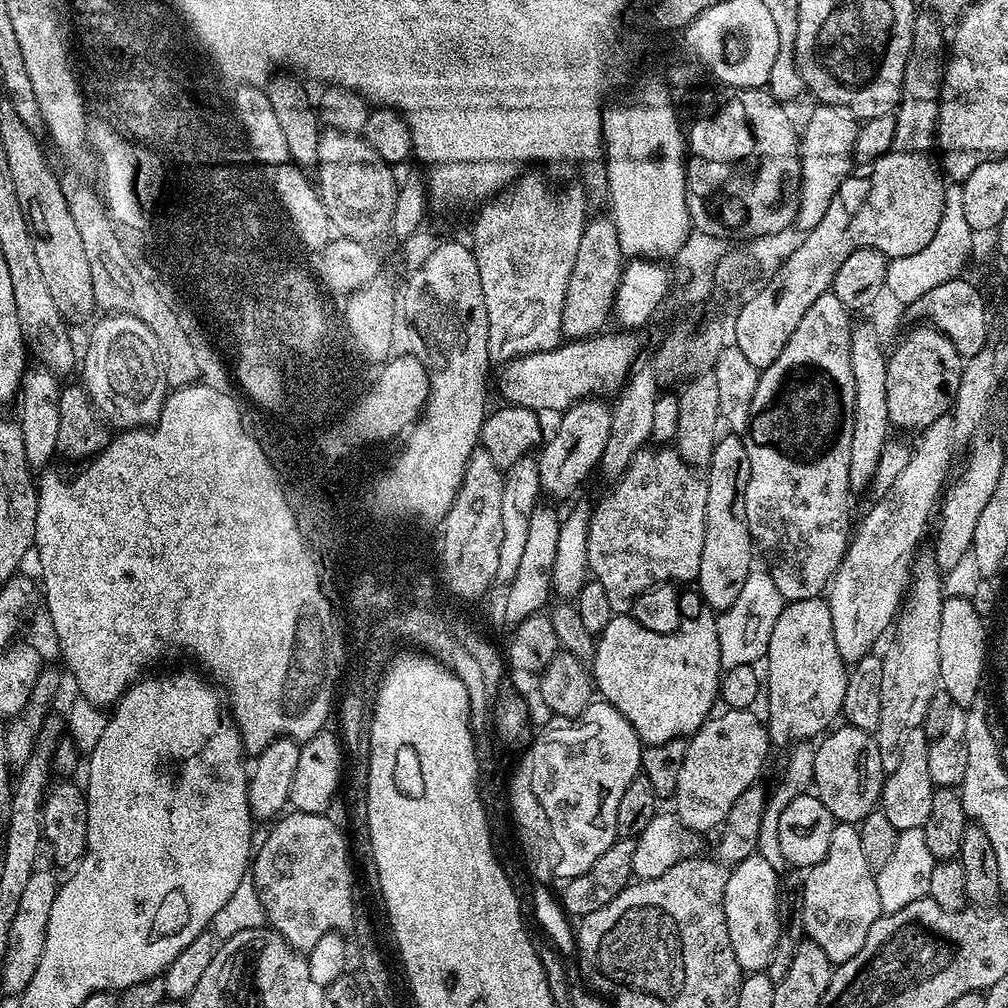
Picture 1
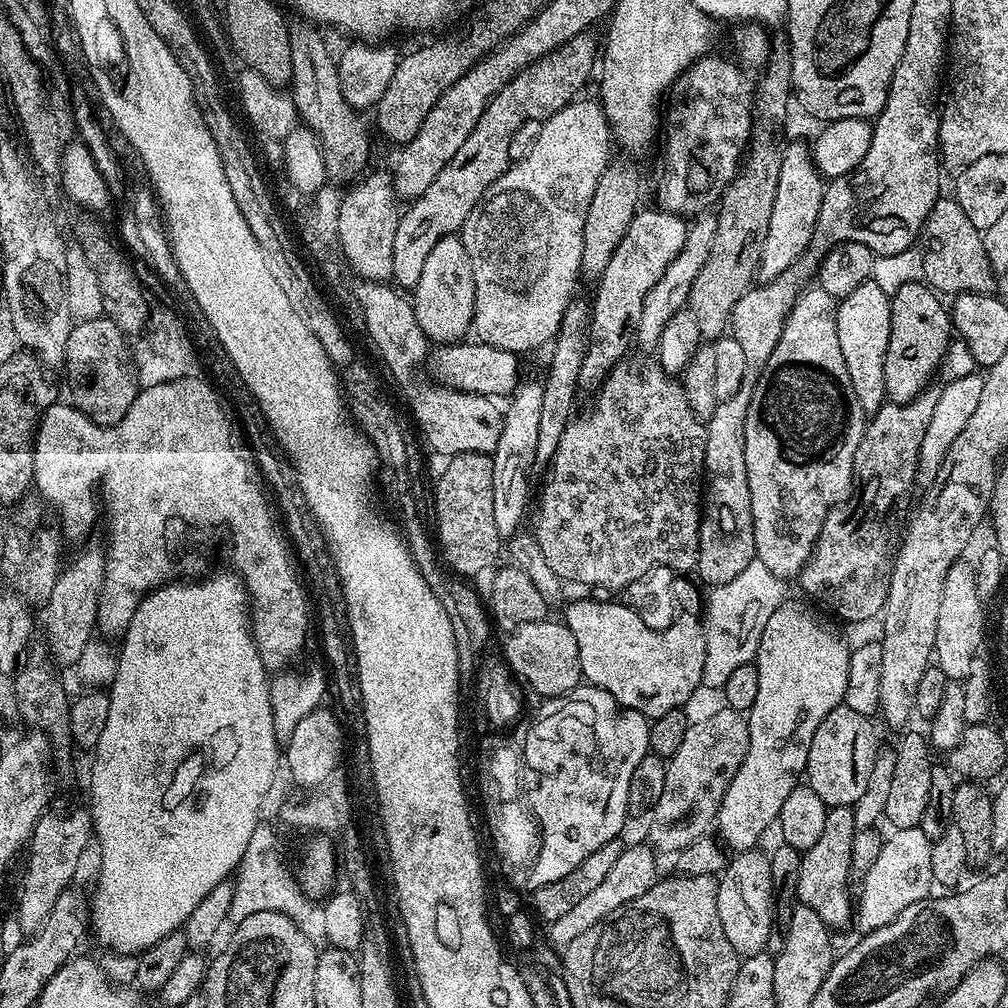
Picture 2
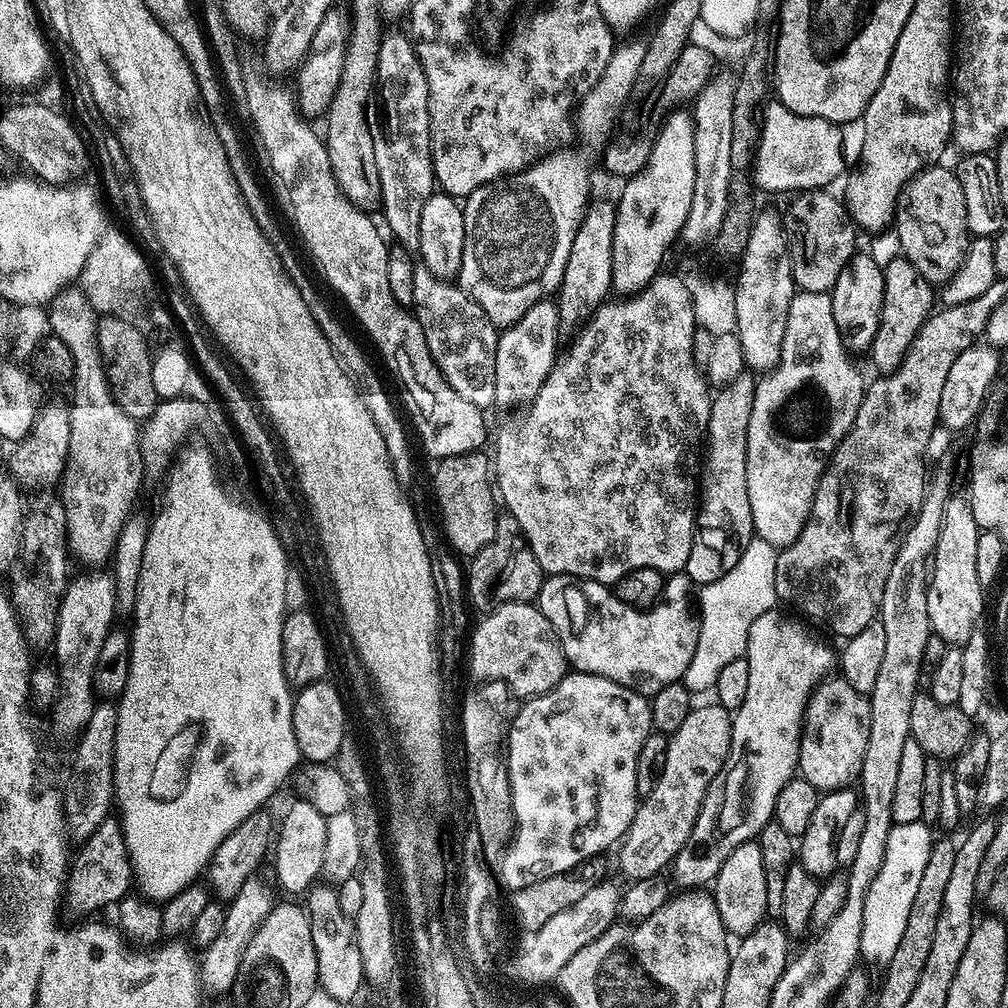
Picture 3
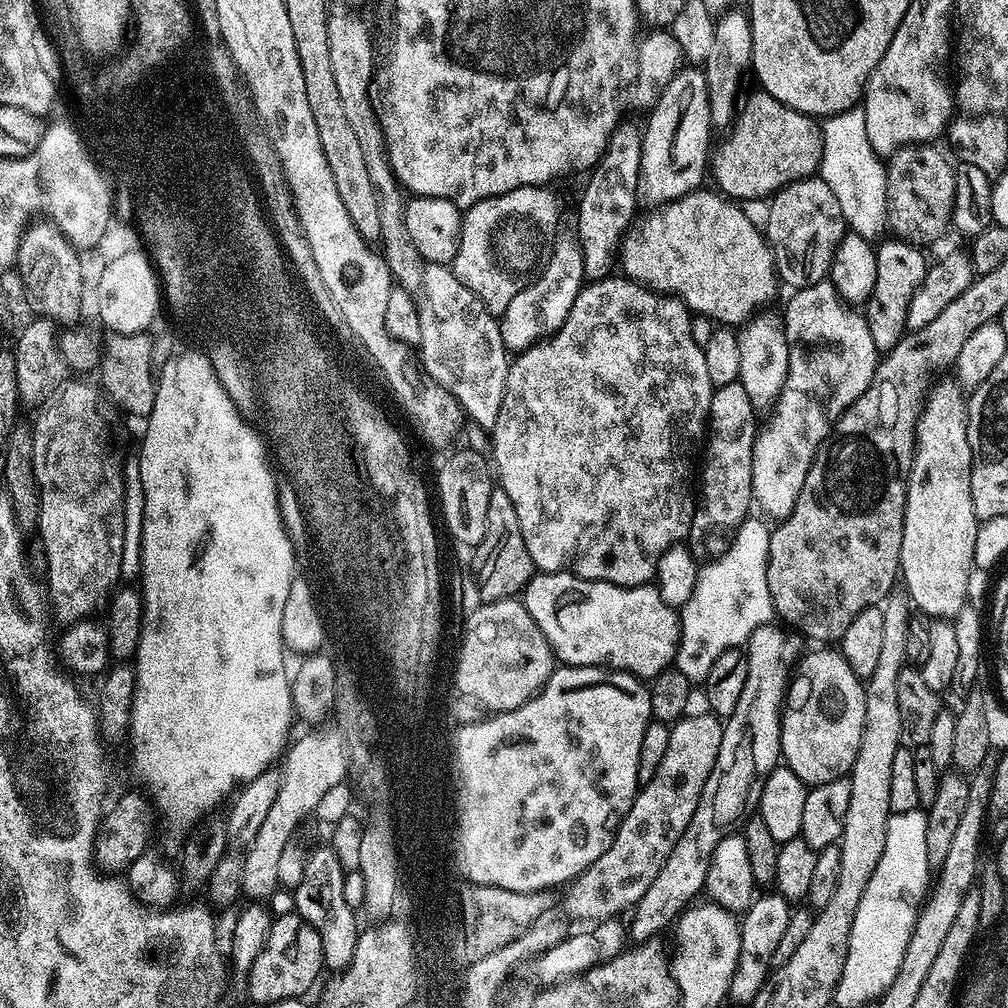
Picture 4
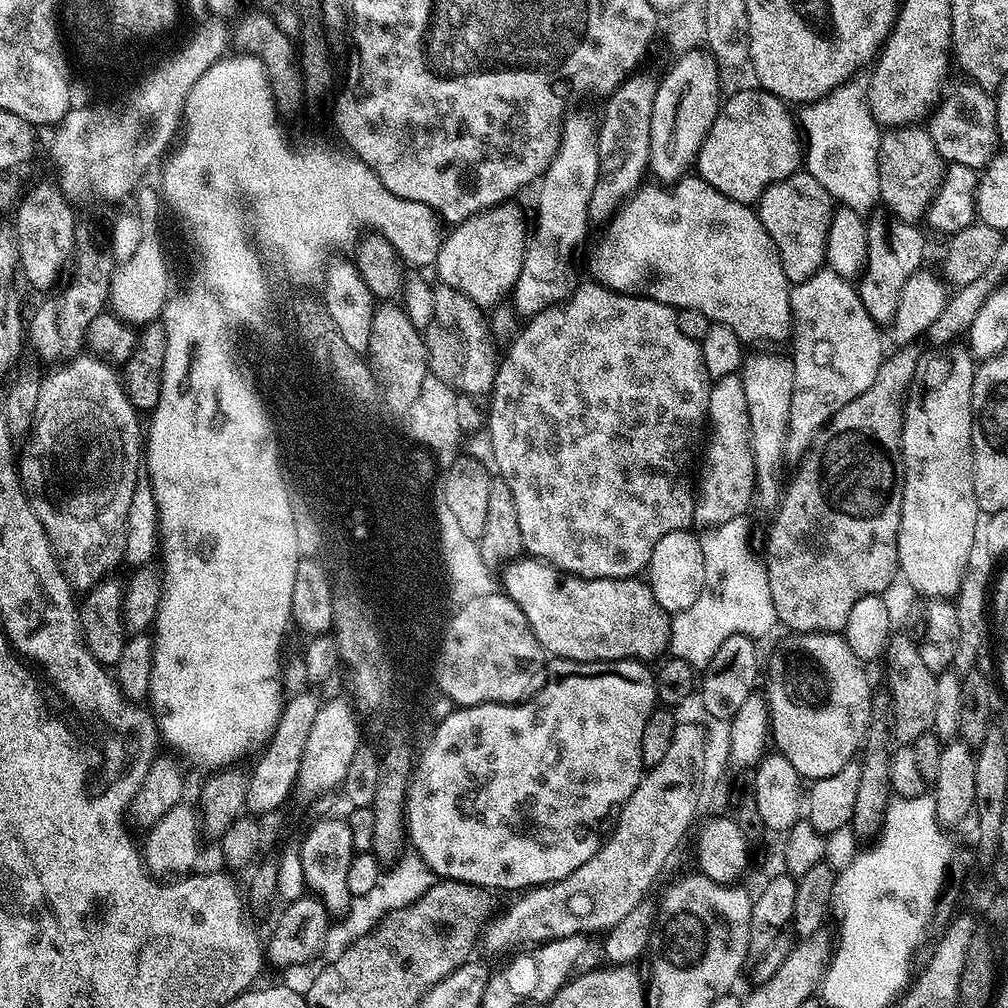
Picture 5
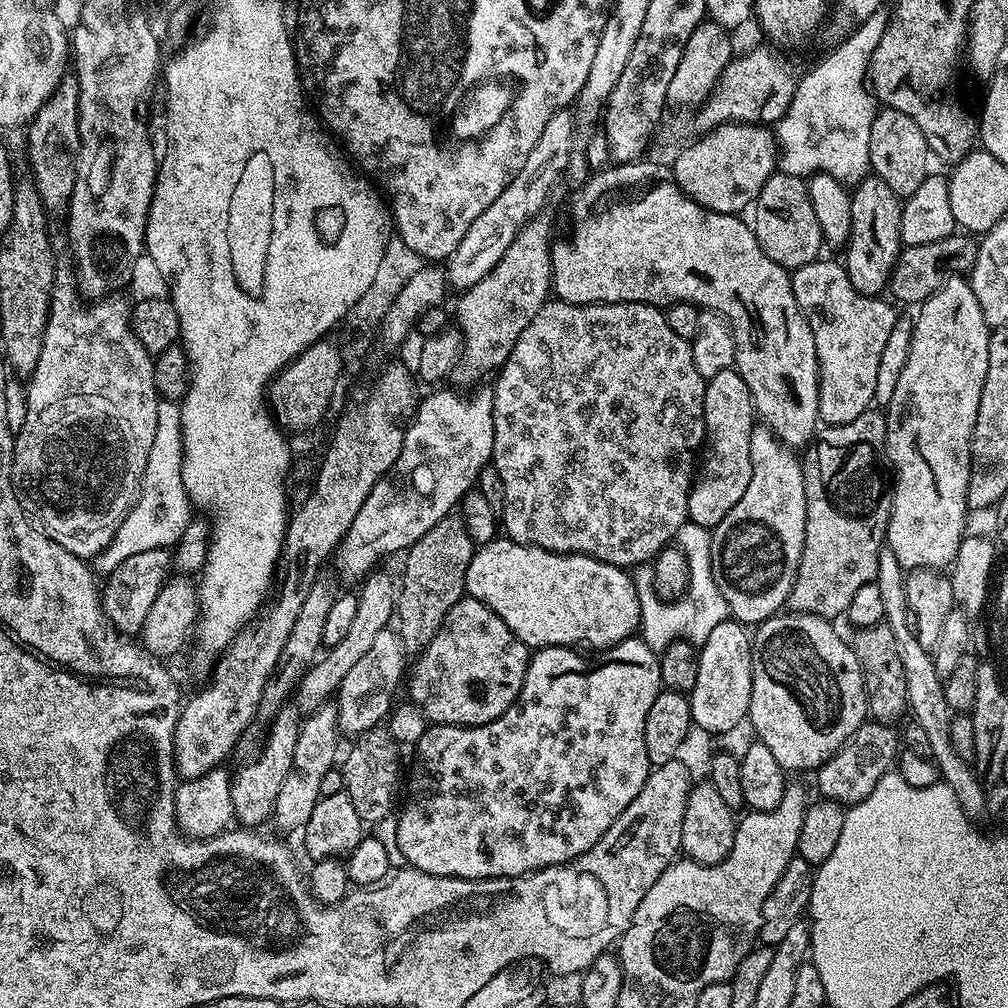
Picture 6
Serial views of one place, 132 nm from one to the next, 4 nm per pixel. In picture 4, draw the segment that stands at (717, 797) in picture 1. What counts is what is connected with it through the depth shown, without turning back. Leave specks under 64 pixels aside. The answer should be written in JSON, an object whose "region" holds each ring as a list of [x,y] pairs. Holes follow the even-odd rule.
{"region":[[[685,715],[671,725],[670,746],[666,746],[666,754],[662,762],[658,762],[654,778],[637,791],[606,854],[571,881],[572,896],[580,903],[580,916],[588,920],[586,922],[617,917],[623,908],[635,906],[642,894],[646,894],[650,882],[654,882],[658,870],[662,870],[662,862],[670,858],[674,842],[678,842],[686,826],[690,826],[690,818],[694,818],[694,810],[698,810],[698,798],[702,798],[702,786],[706,786],[710,770],[714,770],[724,733],[721,717],[692,715]]]}

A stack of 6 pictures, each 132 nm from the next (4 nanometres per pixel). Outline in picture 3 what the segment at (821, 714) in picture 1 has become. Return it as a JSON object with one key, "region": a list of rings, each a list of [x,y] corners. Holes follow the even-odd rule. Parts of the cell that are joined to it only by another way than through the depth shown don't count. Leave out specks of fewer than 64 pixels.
{"region":[[[780,611],[758,614],[754,626],[750,626],[746,653],[750,683],[742,706],[734,709],[732,741],[722,779],[706,790],[694,830],[690,830],[686,846],[678,850],[670,865],[671,875],[681,889],[700,890],[711,885],[718,870],[722,870],[722,862],[738,846],[755,841],[762,826],[774,819],[782,786],[797,775],[804,711],[812,692],[831,673],[831,668],[833,671],[834,648],[832,652],[831,646],[815,636],[799,615],[787,616]]]}

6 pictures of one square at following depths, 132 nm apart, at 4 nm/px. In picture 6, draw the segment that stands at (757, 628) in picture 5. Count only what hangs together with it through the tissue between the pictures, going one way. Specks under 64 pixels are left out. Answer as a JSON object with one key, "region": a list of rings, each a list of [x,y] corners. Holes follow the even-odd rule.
{"region":[[[689,522],[681,526],[674,540],[679,550],[684,553],[688,564],[687,591],[679,599],[671,602],[660,600],[659,594],[653,588],[653,577],[647,571],[646,573],[642,572],[644,570],[637,571],[634,576],[637,602],[640,607],[638,636],[657,654],[664,652],[666,646],[670,646],[670,642],[675,640],[688,640],[697,646],[704,644],[706,638],[710,638],[710,630],[714,630],[714,626],[718,626],[730,616],[726,598],[722,598],[714,582],[710,558],[711,531]]]}

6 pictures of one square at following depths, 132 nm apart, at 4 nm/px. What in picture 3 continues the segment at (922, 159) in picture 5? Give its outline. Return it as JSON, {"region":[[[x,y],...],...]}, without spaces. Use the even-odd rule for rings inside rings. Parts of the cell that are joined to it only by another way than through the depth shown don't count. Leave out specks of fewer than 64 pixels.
{"region":[[[940,167],[924,168],[904,186],[904,191],[901,192],[896,203],[894,217],[894,229],[901,243],[903,259],[910,261],[914,270],[918,270],[918,274],[922,274],[922,278],[926,278],[933,286],[943,286],[952,279],[952,275],[962,266],[970,243],[966,222],[966,202],[962,198],[960,179],[956,177],[951,167],[949,169]]]}

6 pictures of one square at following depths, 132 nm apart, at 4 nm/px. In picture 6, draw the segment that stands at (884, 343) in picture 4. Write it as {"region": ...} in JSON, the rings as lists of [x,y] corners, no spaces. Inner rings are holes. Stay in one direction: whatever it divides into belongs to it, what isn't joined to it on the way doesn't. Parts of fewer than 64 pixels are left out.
{"region":[[[869,174],[864,177],[864,179],[855,187],[851,189],[852,201],[850,202],[850,238],[848,239],[847,244],[844,245],[842,249],[842,263],[846,274],[848,275],[848,281],[850,286],[854,286],[854,290],[858,294],[863,296],[880,296],[881,293],[885,291],[888,287],[888,280],[892,277],[892,271],[896,265],[896,259],[900,256],[901,243],[900,243],[900,205],[902,203],[901,197],[894,194],[894,190],[890,190],[890,186],[886,186],[886,182],[882,182],[882,178],[878,178],[875,174]]]}

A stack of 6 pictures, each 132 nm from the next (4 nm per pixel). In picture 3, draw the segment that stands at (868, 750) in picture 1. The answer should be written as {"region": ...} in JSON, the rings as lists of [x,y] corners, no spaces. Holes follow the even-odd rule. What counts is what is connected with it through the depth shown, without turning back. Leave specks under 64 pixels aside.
{"region":[[[843,678],[832,679],[821,680],[819,687],[812,692],[804,711],[804,731],[800,733],[799,775],[821,794],[847,788],[859,781],[862,758],[866,758],[866,742],[870,742],[871,699],[865,693],[854,690],[854,686]]]}

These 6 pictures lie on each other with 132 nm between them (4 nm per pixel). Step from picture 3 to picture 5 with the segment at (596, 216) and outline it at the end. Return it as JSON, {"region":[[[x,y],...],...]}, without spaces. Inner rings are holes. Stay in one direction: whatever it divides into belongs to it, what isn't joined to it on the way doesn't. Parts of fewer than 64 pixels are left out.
{"region":[[[637,70],[626,77],[607,97],[604,117],[598,120],[598,182],[590,197],[589,221],[606,222],[633,192],[645,183],[650,158],[650,114],[654,114],[654,96],[660,80],[652,72]]]}

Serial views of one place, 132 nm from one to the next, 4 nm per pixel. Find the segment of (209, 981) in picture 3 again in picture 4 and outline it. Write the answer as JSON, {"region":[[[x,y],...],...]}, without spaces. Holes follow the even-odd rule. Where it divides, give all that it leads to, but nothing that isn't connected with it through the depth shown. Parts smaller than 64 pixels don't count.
{"region":[[[308,730],[301,740],[293,739],[287,745],[282,756],[282,771],[278,798],[274,798],[270,810],[262,826],[258,826],[258,834],[254,834],[254,842],[242,852],[242,884],[241,893],[249,901],[264,902],[276,888],[280,880],[280,863],[284,860],[284,847],[292,838],[300,819],[315,813],[318,802],[326,790],[345,782],[348,775],[346,754],[343,752],[343,740],[336,730]]]}

